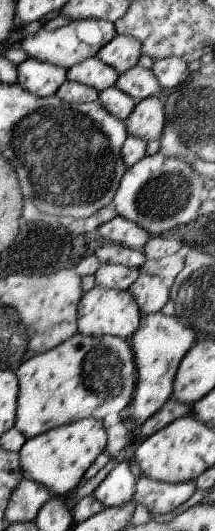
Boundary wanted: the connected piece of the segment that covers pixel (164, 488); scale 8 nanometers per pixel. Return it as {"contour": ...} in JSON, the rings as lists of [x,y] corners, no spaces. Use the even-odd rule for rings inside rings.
{"contour":[[[142,475],[137,480],[133,501],[145,505],[150,514],[167,514],[186,502],[196,490],[194,481],[164,483]]]}

